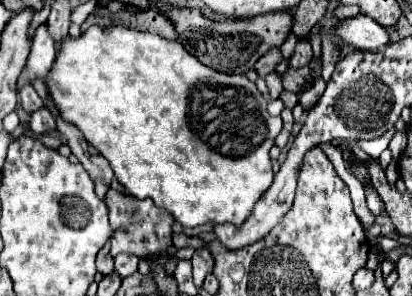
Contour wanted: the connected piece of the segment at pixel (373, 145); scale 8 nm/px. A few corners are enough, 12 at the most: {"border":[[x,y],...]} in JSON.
{"border":[[395,129],[369,141],[357,141],[363,153],[379,157],[387,149]]}

